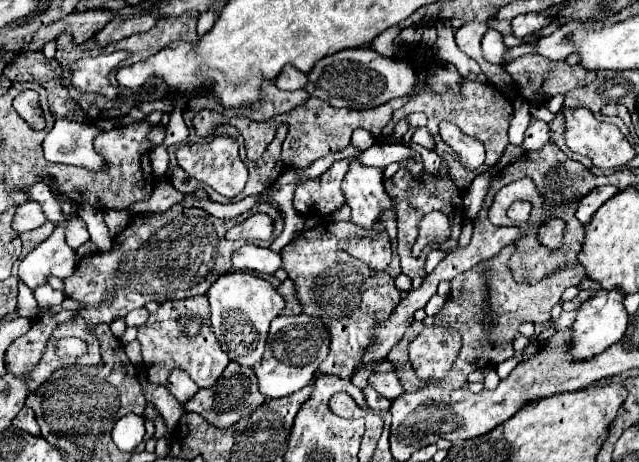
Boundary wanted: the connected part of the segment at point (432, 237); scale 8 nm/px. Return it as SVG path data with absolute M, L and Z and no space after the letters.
M429 212L419 222L419 236L417 236L417 240L413 244L413 250L411 250L413 256L421 254L425 244L431 244L431 242L441 244L441 242L445 242L449 238L449 234L451 234L451 228L449 228L447 216L443 212Z

